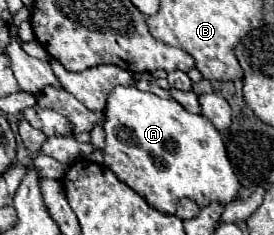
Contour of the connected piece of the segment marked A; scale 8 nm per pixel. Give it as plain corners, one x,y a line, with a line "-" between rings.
119,85
109,95
103,129
107,135
107,143
103,149
105,167
111,169
133,191
141,193
141,197
145,197
145,201
149,201
149,205
153,205
157,211
169,215
175,213
175,207
183,197
195,201
199,207
209,205
209,201
221,201
221,205
227,205
237,199
241,183
229,163
221,133
211,125
209,119
185,111
181,105
177,105
177,101
161,99
153,93
139,91
133,85

